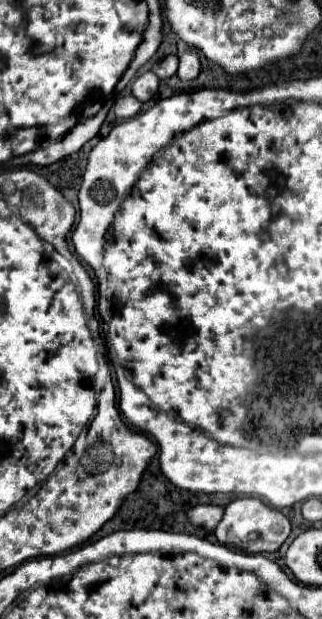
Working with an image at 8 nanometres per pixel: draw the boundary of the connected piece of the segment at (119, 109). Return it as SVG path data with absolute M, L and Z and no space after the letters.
M122 96L114 104L114 112L118 118L132 118L140 112L142 102L138 102L134 96Z

